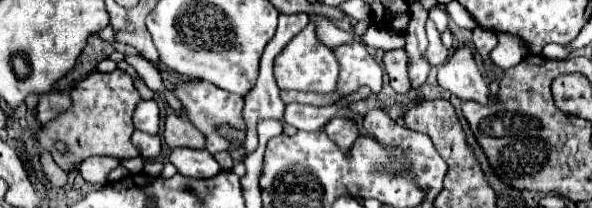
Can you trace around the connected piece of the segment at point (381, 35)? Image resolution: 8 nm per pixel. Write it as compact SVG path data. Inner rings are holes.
M375 24L369 26L367 34L363 36L363 42L367 46L373 46L373 48L381 48L381 50L395 50L395 48L403 48L405 46L405 38L401 34L395 34L395 32L389 32L389 30L383 30L383 28L377 28Z

